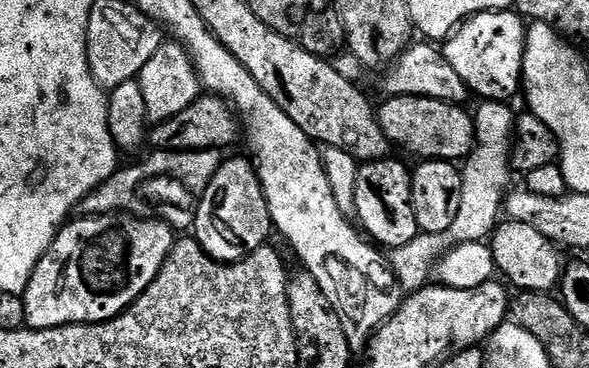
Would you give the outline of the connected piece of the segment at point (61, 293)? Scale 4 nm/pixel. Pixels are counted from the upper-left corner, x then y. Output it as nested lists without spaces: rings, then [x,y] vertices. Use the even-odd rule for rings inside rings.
[[[95,214],[78,219],[78,222],[73,220],[62,225],[57,239],[55,234],[48,243],[49,251],[41,259],[36,259],[33,275],[23,295],[25,320],[30,330],[50,330],[56,326],[76,326],[118,318],[135,299],[143,296],[143,292],[159,276],[173,250],[173,227],[156,218],[135,218],[131,214]]]

